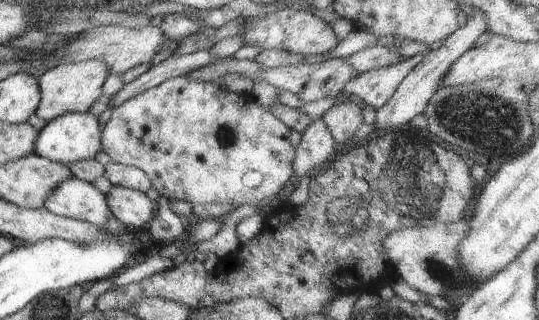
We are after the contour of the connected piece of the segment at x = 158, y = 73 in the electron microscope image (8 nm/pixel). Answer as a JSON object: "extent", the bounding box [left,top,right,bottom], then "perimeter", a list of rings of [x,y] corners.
{"extent":[109,50,222,110],"perimeter":[[[209,50],[197,51],[197,53],[194,54],[186,54],[177,59],[172,55],[172,57],[169,57],[162,63],[151,66],[149,71],[142,73],[133,81],[127,81],[121,90],[109,97],[109,108],[114,110],[119,104],[124,104],[128,99],[131,99],[141,92],[147,91],[149,88],[154,88],[168,79],[177,76],[185,76],[191,70],[213,63],[215,60],[222,59],[211,55]]]}

